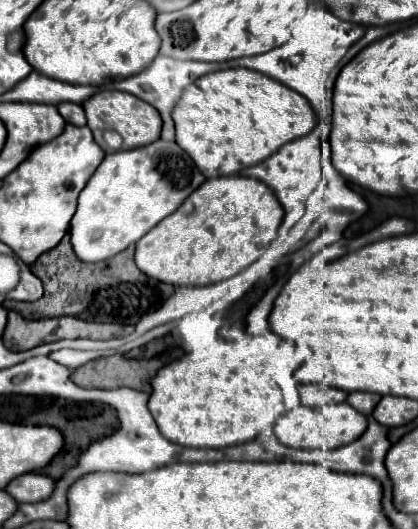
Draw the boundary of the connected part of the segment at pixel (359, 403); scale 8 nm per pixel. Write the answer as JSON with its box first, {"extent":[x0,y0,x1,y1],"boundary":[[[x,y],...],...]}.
{"extent":[347,392,381,416],"boundary":[[[351,392],[347,398],[347,402],[365,416],[369,416],[373,412],[373,408],[379,404],[379,400],[381,400],[381,394],[371,394],[371,392]]]}

